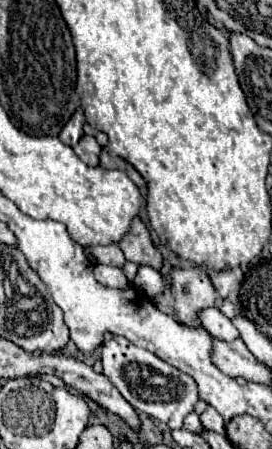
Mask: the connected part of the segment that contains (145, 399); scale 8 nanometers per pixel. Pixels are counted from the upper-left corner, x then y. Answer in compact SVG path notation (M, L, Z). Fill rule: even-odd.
M113 335L111 339L105 339L101 345L101 361L103 361L103 375L109 377L109 381L113 383L113 387L117 387L117 391L123 395L123 399L127 399L137 411L147 413L153 419L159 419L163 423L167 423L171 429L183 429L183 419L187 413L193 411L195 403L199 401L197 395L197 385L189 375L179 373L175 367L167 365L165 361L161 361L157 355L153 355L147 349L135 347L131 341L127 341L125 337L117 337ZM133 365L141 365L141 367L149 367L151 373L159 373L163 377L173 377L173 383L139 383L141 375L139 369L133 369Z

